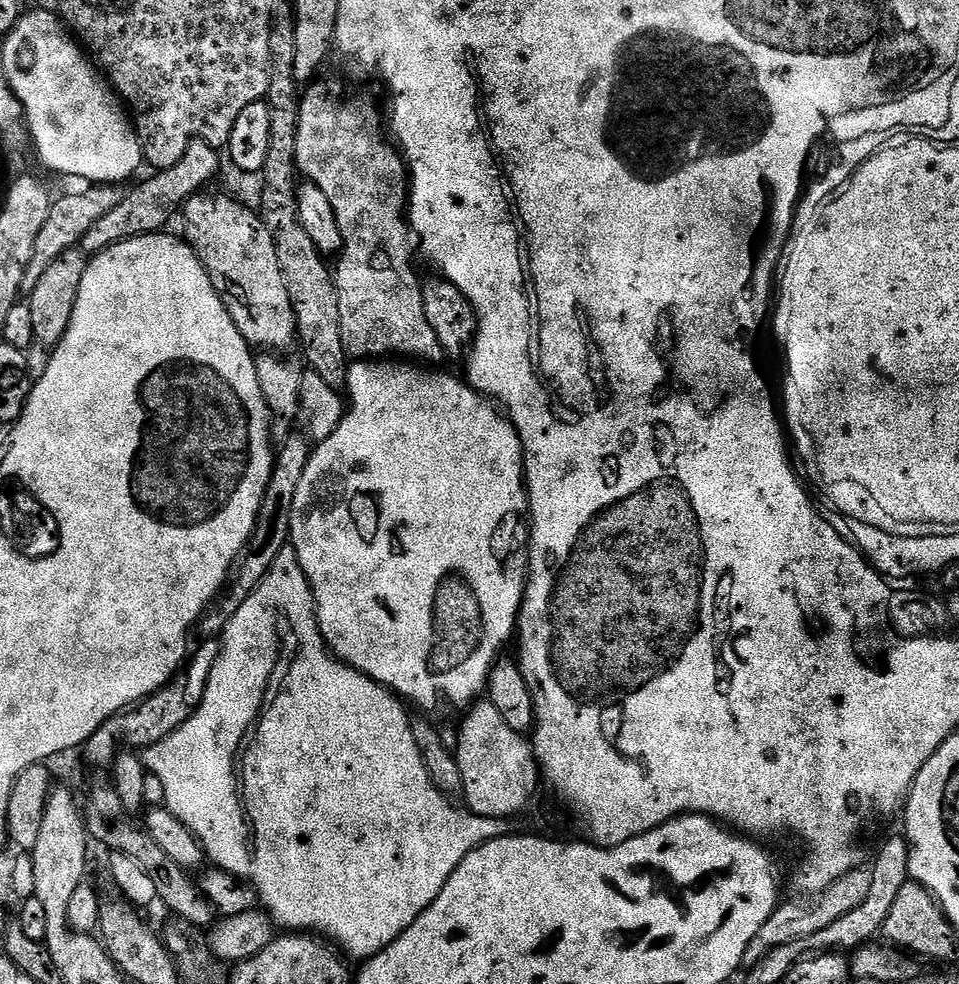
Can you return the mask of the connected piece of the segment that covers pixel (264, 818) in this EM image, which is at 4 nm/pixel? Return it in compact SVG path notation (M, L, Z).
M293 548L278 550L274 566L262 578L262 582L238 606L238 614L230 618L218 644L216 661L203 685L204 697L198 710L174 734L162 738L154 746L143 749L144 767L151 775L162 782L166 790L164 804L169 812L188 827L204 847L204 855L215 867L231 876L247 882L256 889L259 903L277 929L292 934L319 934L327 938L345 957L353 956L357 962L372 959L390 942L394 942L425 912L442 894L450 874L458 870L462 858L470 854L487 840L497 840L505 835L505 821L494 816L475 816L463 807L455 808L445 793L439 792L418 754L418 742L414 742L412 720L408 716L399 696L388 691L366 674L343 664L328 650L324 635L316 621L316 603L312 597L312 587L298 562L298 554Z

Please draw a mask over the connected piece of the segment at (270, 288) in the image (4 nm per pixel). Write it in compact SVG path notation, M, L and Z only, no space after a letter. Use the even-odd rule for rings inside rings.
M197 194L191 196L189 200L184 201L182 205L182 216L184 212L184 232L183 239L188 241L188 245L196 251L196 256L202 262L202 266L206 270L206 274L210 278L210 282L214 286L214 290L222 298L222 302L226 306L226 310L230 314L230 318L234 322L234 326L238 326L238 334L242 334L242 338L248 343L248 347L253 350L267 350L272 354L287 353L287 348L297 343L296 334L296 315L294 314L294 306L290 302L290 293L286 291L286 282L282 279L282 266L278 266L278 250L274 246L274 238L270 234L270 230L266 230L266 226L260 221L259 215L255 211L252 212L248 208L243 208L236 200L231 200L228 196L204 196L205 194Z

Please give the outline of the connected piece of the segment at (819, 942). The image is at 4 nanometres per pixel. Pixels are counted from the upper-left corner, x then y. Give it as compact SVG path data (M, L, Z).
M900 834L890 837L877 850L876 861L871 861L871 885L870 890L866 893L866 899L855 910L850 910L850 914L842 914L842 918L838 918L838 922L826 926L826 930L822 930L810 937L806 941L807 947L812 947L809 949L813 953L827 952L829 950L847 953L849 950L862 948L866 944L873 943L881 935L886 922L886 914L890 914L896 895L902 891L902 886L910 878L908 875L909 860L907 839Z

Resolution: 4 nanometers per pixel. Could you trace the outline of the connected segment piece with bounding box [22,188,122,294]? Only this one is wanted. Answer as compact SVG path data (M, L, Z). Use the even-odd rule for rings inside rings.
M88 188L85 192L72 192L69 196L56 196L50 206L50 214L46 214L46 223L38 233L38 238L34 242L34 258L30 258L30 266L26 266L26 278L22 278L22 293L30 294L34 286L38 286L42 274L46 274L50 262L58 258L62 253L75 249L80 240L102 218L102 214L110 214L114 206L122 198L122 192L116 188Z

